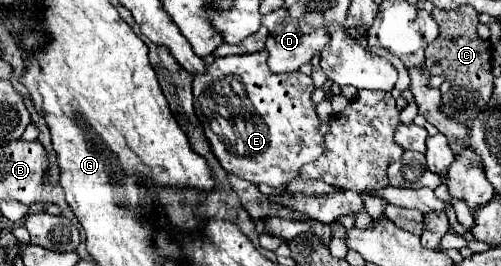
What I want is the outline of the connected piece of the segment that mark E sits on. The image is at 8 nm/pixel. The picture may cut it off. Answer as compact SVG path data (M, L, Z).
M266 50L261 52L255 52L255 54L243 54L243 56L225 56L225 58L215 58L215 62L207 64L207 72L205 76L193 76L193 98L195 98L195 116L199 118L201 126L203 126L203 132L211 144L211 150L213 154L217 156L219 164L229 172L229 174L235 174L243 180L249 180L251 184L269 184L273 188L279 188L279 186L287 186L297 174L299 174L299 168L307 162L313 162L317 160L321 154L325 154L327 146L325 146L325 138L319 134L319 118L317 118L317 108L315 108L315 102L311 100L313 96L313 78L311 76L305 76L301 74L299 70L293 72L293 74L275 74L271 72L268 66L268 52Z

